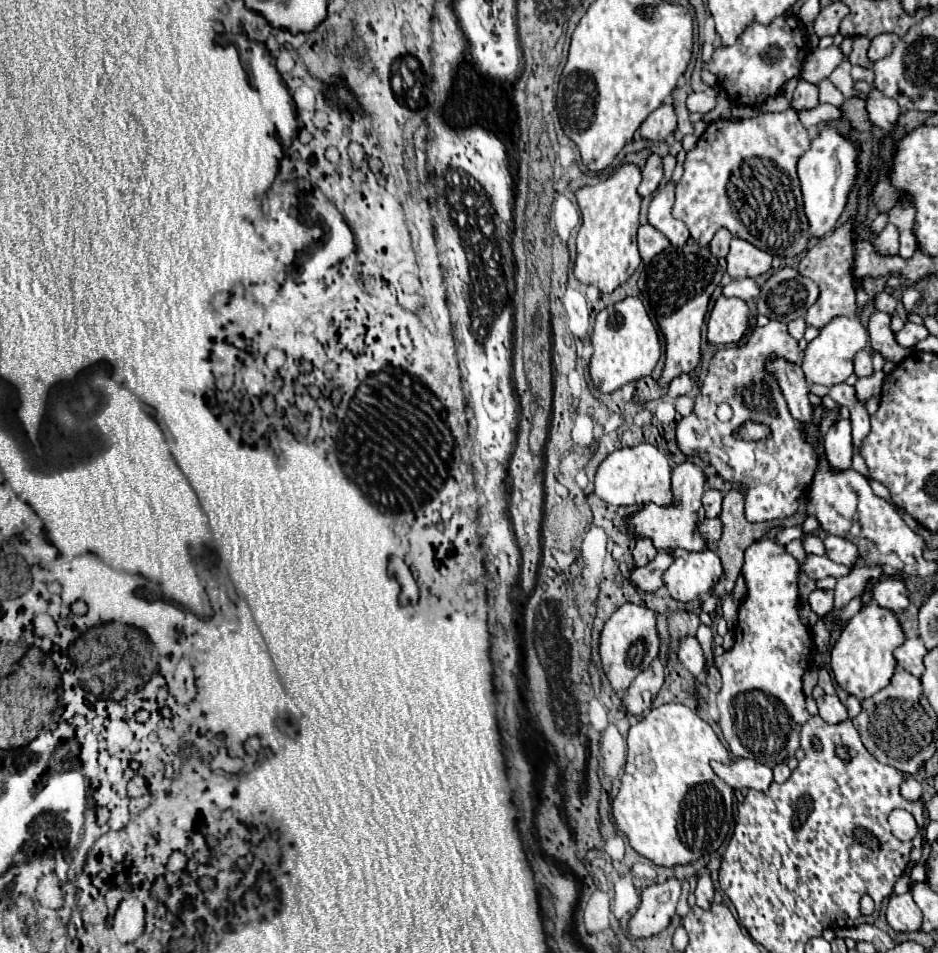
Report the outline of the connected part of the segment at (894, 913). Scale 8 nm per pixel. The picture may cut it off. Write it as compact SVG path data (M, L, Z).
M911 892L903 896L891 896L887 904L887 922L897 932L913 932L921 928L921 908L913 902Z

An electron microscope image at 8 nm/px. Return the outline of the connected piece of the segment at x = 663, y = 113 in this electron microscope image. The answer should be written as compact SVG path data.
M661 104L655 112L647 116L647 120L641 124L641 136L649 140L665 140L669 134L673 134L677 128L677 114L673 104Z

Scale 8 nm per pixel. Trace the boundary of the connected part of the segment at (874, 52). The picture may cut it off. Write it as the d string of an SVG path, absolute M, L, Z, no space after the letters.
M879 34L877 38L871 40L871 48L869 48L869 58L873 62L885 58L891 54L893 46L899 42L899 36L897 34Z

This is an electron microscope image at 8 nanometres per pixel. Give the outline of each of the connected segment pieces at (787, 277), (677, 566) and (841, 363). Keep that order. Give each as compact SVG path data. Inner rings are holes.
M785 266L763 284L757 298L757 310L769 320L789 324L791 320L805 316L817 298L817 284L801 276L795 268Z
M713 550L687 552L663 574L667 592L677 602L693 602L697 596L709 592L721 578L721 560Z
M857 316L833 318L833 322L829 322L821 330L821 334L815 340L811 340L809 346L805 348L805 358L803 358L801 368L805 372L807 382L809 384L823 384L823 386L835 386L835 384L845 382L853 374L855 354L865 348L869 348L869 334Z

